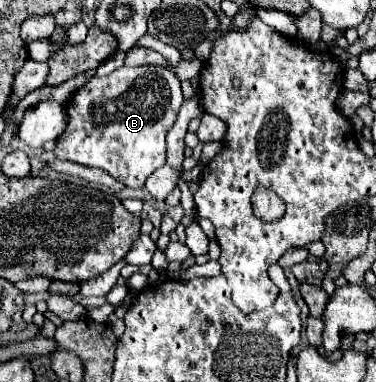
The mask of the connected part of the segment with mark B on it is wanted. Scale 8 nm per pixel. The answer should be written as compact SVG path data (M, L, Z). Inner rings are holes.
M121 66L111 76L93 76L67 104L69 122L57 140L55 156L101 168L129 188L143 188L147 176L165 164L165 136L181 102L181 80L167 66Z

